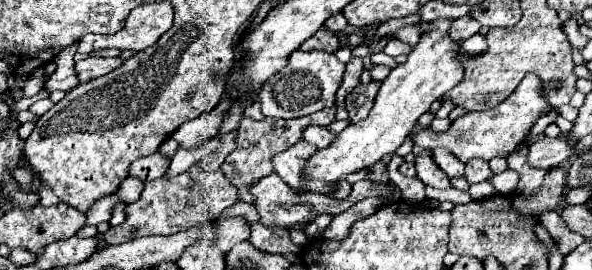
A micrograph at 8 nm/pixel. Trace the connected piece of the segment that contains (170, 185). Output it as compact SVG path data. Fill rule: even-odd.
M192 165L186 173L176 175L172 179L160 177L156 181L146 183L140 201L130 203L126 209L126 221L118 227L110 227L104 233L108 243L124 243L132 237L142 235L174 235L178 231L186 231L192 225L216 221L220 213L236 203L236 187L226 181L222 171L208 173L200 169L200 165Z

